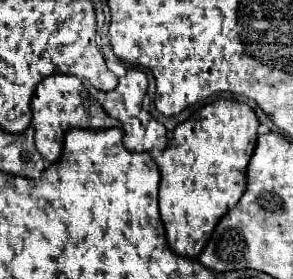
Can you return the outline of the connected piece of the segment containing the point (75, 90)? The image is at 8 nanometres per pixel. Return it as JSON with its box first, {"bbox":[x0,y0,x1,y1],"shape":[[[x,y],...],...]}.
{"bbox":[31,75,119,163],"shape":[[[51,75],[45,77],[31,99],[33,107],[33,121],[35,127],[35,147],[41,153],[41,157],[47,163],[57,163],[63,155],[63,141],[65,133],[69,129],[107,129],[107,127],[119,127],[119,121],[115,121],[111,115],[105,113],[105,109],[93,99],[87,89],[83,87],[81,79],[71,75]]]}

